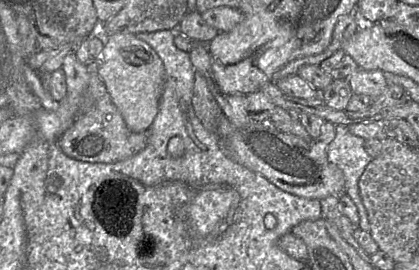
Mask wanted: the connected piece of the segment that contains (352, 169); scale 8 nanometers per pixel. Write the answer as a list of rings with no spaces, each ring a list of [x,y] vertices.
[[[339,124],[335,125],[335,137],[327,145],[326,152],[328,160],[344,174],[344,193],[347,193],[357,206],[360,218],[358,227],[369,231],[368,213],[359,191],[359,178],[372,158],[364,143],[365,139],[351,133],[348,126]]]

